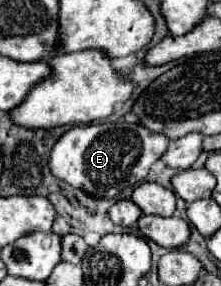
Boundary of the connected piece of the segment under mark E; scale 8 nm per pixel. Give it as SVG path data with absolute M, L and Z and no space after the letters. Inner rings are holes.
M91 123L69 129L53 147L49 167L51 173L65 183L87 191L93 197L115 197L123 189L139 185L147 177L151 165L163 157L169 139L147 131L143 125L121 123Z

